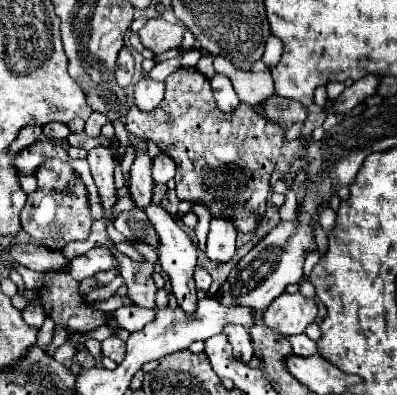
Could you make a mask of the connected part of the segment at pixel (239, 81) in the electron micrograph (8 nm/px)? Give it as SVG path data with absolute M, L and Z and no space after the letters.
M213 56L213 66L215 66L215 72L221 72L231 78L233 88L239 94L239 100L245 104L251 104L257 110L261 110L261 106L275 94L271 72L255 74L249 70L239 70L227 58L221 58L221 56Z

